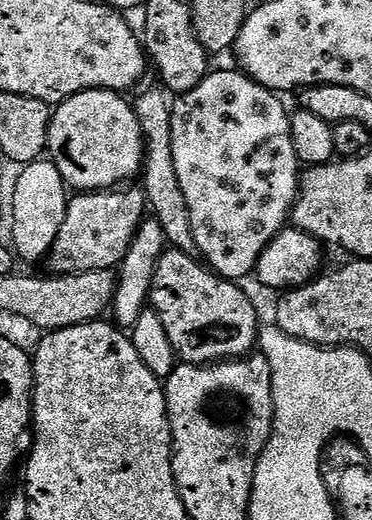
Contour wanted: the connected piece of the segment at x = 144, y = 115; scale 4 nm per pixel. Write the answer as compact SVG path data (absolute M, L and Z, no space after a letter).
M156 88L147 90L138 101L135 101L139 127L145 136L145 163L139 177L139 185L145 191L148 212L163 227L166 242L179 251L196 254L197 244L191 231L191 211L187 207L187 195L183 195L183 187L179 187L179 174L175 172L175 155L171 139L174 98L168 89Z

